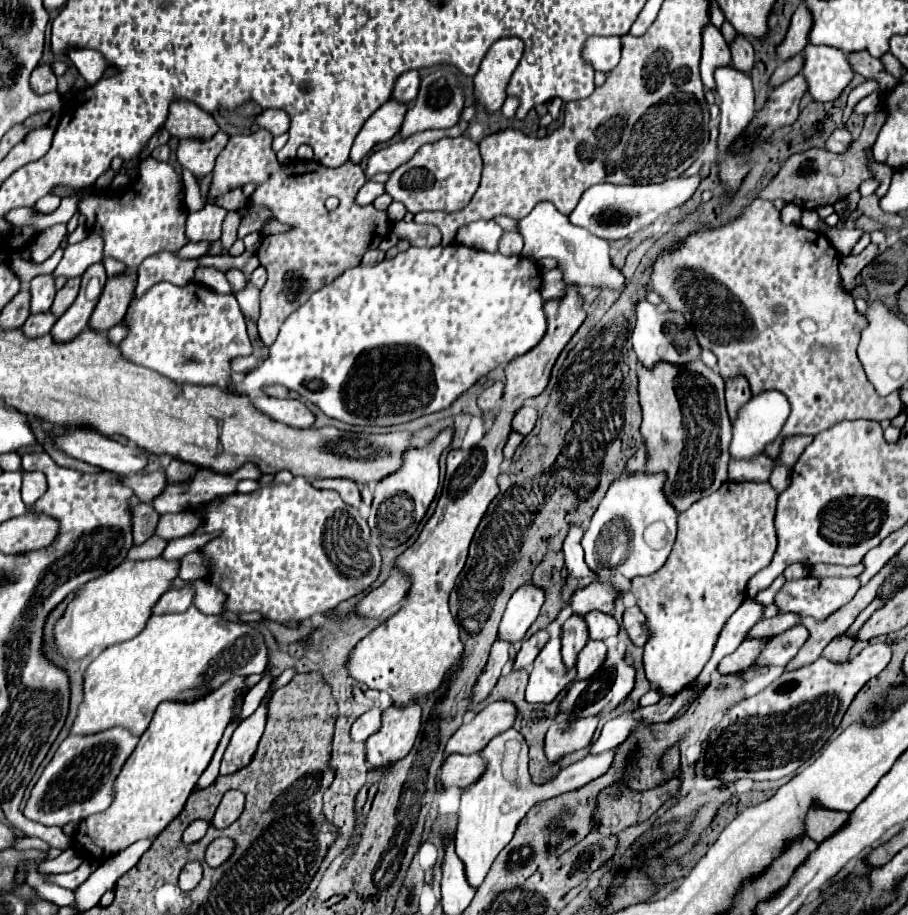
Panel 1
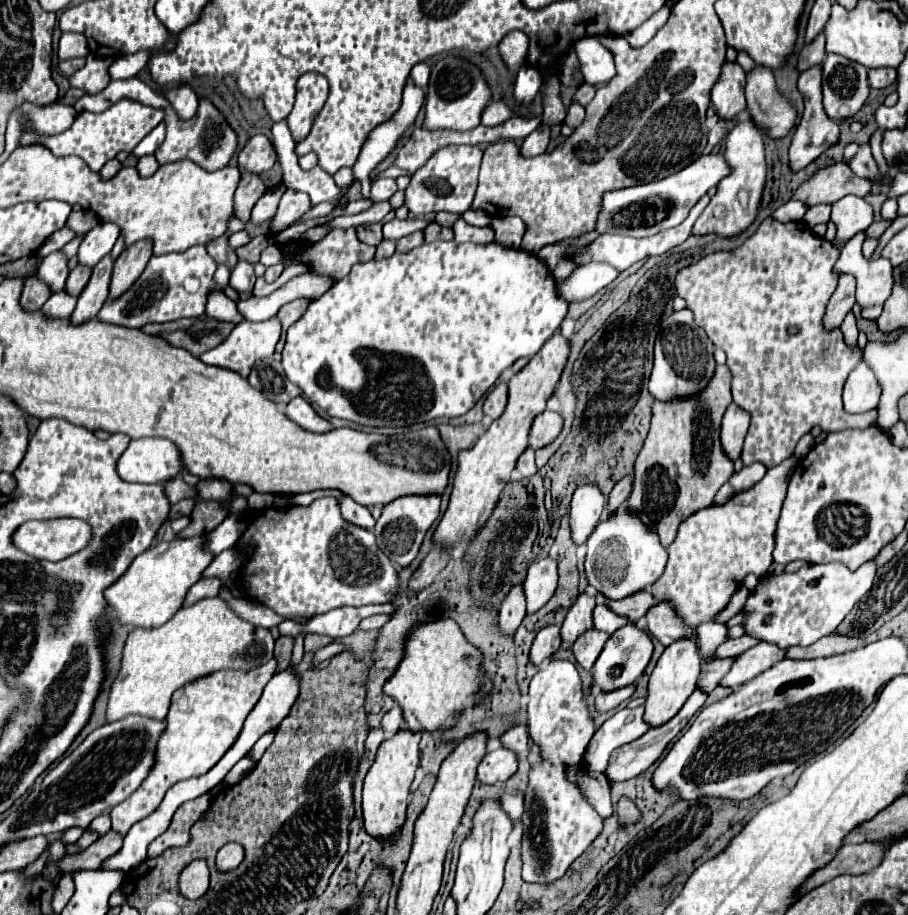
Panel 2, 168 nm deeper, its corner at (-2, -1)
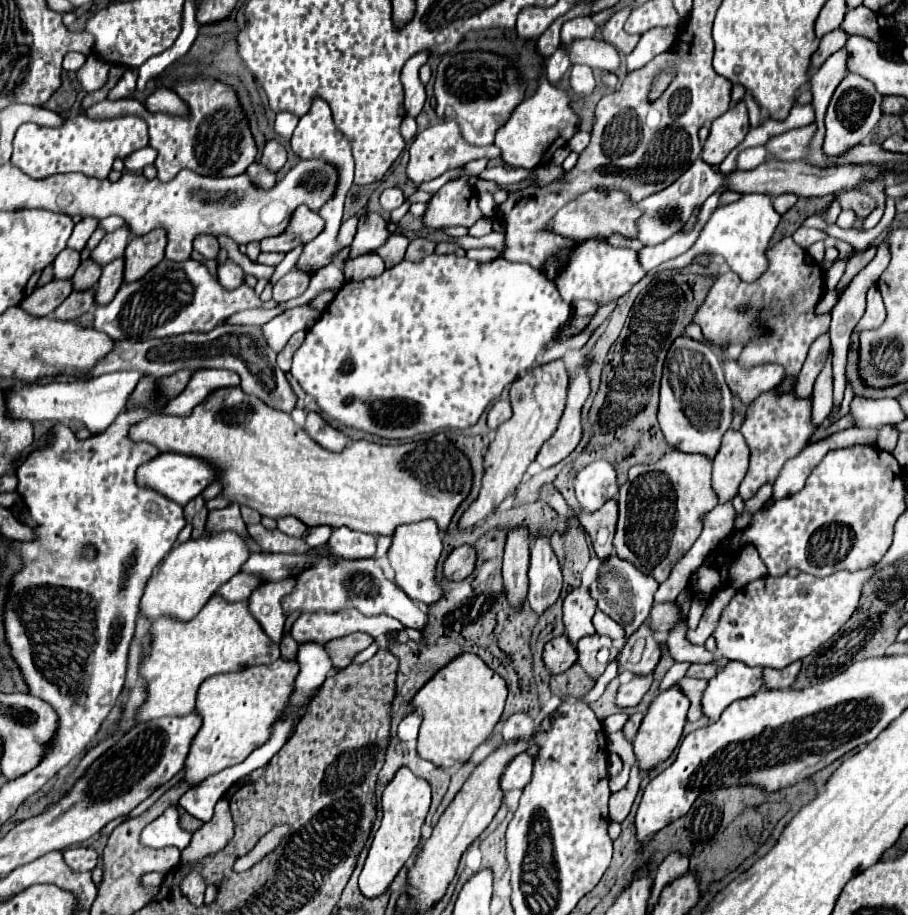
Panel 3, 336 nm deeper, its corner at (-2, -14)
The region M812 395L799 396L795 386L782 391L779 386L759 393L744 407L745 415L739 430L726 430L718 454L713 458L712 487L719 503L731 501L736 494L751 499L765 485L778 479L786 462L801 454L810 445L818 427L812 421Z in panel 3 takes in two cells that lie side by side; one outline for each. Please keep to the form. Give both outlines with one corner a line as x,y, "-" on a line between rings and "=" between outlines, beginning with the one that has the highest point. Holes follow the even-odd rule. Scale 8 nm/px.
779,386
759,393
744,407
745,415
739,429
750,450
748,472
740,482
738,494
743,500
751,499
765,485
778,479
786,462
801,454
810,445
818,427
812,421
812,395
799,396
795,386
782,391
=
731,426
724,433
718,454
713,458
712,487
719,503
727,503
738,494
740,482
748,472
749,456
744,435

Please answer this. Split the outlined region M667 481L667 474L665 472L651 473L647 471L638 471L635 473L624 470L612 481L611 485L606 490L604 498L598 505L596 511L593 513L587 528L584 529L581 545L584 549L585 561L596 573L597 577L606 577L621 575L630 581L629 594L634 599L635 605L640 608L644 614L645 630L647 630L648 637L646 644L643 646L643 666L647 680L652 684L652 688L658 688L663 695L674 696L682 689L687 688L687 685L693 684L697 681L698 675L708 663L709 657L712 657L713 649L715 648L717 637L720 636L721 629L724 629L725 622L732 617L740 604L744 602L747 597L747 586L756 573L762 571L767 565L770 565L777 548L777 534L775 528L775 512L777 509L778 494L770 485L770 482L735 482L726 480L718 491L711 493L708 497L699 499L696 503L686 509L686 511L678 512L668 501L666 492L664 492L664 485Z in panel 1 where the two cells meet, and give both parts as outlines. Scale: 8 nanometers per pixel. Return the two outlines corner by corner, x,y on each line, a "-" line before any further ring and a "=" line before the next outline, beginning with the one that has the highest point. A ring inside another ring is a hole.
624,470
615,481
612,481
587,528
584,529
581,541
585,561
598,578
618,574
631,580
633,577
652,575
664,565
676,540
679,515
664,492
666,481
665,472
649,474
645,470
635,473
=
726,480
718,491
679,512
676,540
664,565
652,575
631,579
629,594
644,614
643,626
648,633
643,646
644,671
652,688
658,688
663,695
674,696
697,681
709,657
712,657
725,622
747,597
746,589
751,577
770,565
777,548
777,497
770,482

